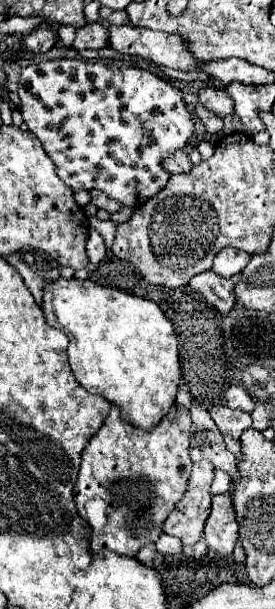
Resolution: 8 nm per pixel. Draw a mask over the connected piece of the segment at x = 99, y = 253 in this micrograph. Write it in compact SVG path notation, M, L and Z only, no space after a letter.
M89 230L89 240L87 240L87 252L89 252L89 262L91 264L99 264L105 258L105 242L103 238L97 234L97 230Z

